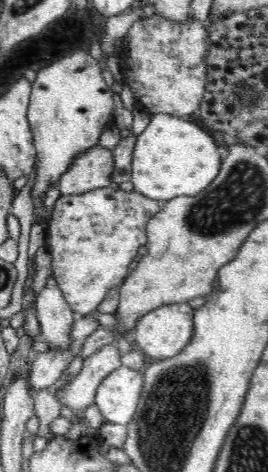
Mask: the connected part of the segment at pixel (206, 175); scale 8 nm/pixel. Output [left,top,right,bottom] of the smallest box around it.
[130,113,222,204]

